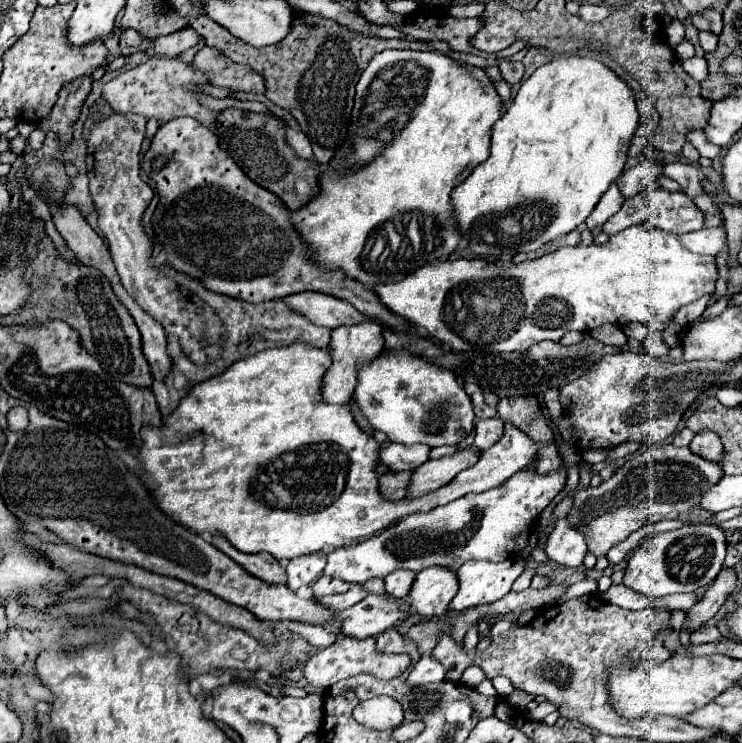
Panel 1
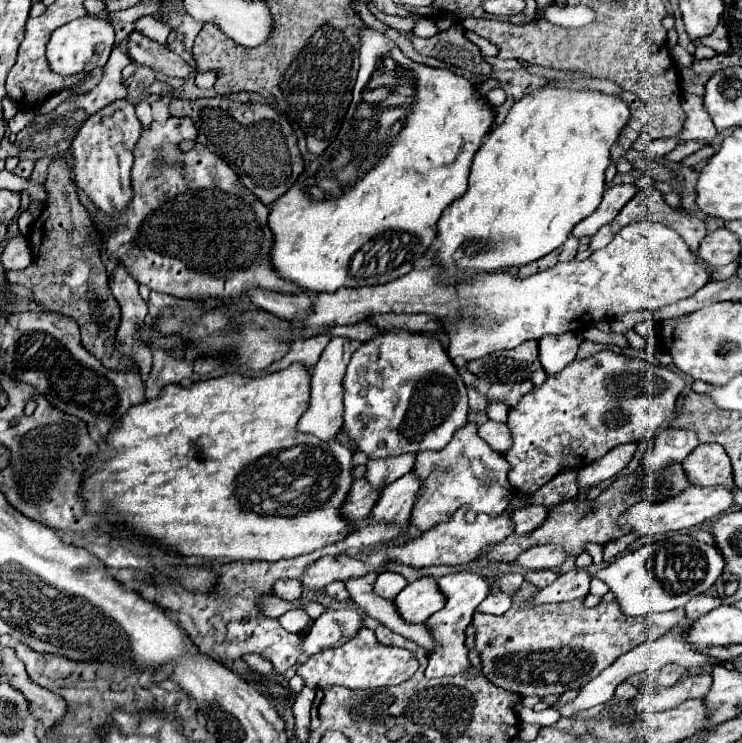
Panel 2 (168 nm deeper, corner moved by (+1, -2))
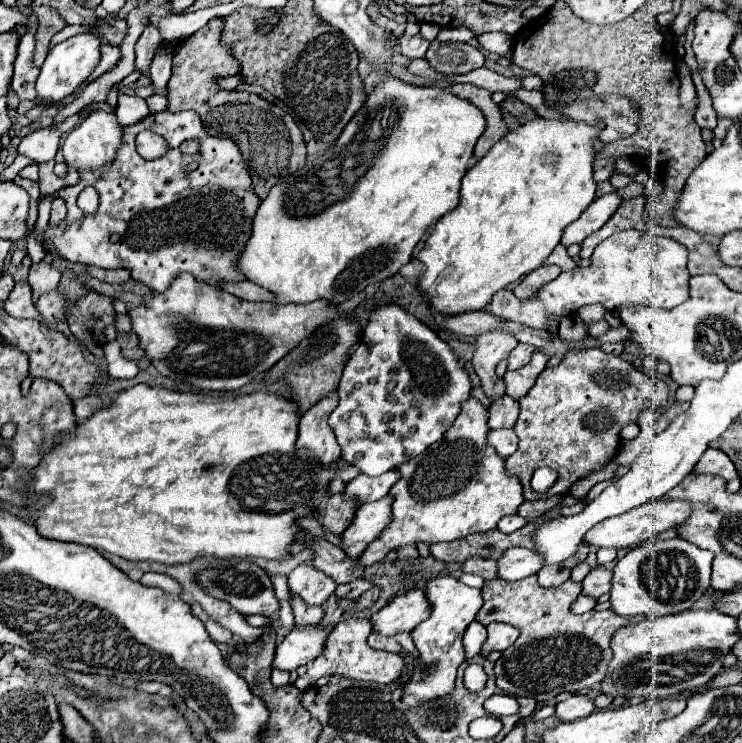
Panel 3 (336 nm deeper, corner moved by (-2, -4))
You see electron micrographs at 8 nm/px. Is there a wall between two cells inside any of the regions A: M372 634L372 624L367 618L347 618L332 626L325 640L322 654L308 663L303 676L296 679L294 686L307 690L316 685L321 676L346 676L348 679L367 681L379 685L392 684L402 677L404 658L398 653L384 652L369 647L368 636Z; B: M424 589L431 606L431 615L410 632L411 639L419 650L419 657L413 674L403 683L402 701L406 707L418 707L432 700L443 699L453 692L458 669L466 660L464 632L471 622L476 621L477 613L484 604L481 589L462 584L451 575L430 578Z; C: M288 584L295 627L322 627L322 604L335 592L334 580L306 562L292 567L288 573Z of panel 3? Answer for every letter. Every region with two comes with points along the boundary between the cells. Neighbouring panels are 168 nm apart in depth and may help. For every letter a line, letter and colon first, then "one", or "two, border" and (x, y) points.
A: one
B: one
C: two, border (292, 595), (296, 595), (304, 603), (321, 607)

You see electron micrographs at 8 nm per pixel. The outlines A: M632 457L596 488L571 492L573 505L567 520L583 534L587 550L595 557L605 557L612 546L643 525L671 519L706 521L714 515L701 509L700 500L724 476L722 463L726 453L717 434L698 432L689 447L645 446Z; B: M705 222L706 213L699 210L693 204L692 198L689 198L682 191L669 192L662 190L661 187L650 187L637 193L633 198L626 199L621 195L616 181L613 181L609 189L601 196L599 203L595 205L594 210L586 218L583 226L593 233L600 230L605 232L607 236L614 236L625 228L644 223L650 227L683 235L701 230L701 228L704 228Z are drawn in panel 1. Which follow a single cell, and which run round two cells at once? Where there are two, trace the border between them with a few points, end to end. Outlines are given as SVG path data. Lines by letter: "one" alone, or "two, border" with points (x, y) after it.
A: two, border (689, 447), (694, 454), (721, 465)
B: two, border (626, 199), (613, 214), (600, 229)

